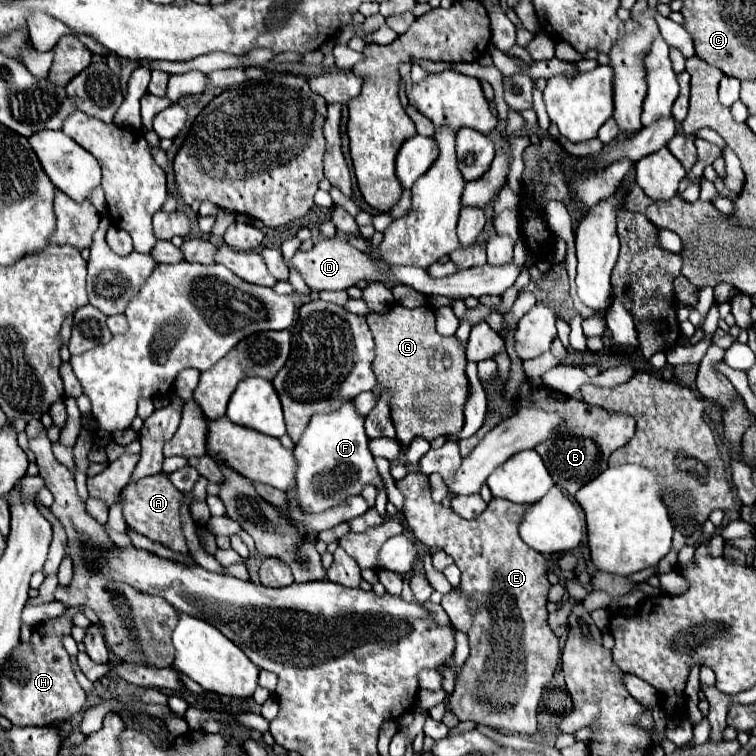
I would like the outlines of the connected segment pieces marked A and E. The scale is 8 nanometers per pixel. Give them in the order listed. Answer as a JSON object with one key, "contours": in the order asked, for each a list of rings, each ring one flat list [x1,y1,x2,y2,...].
{"contours":[[[164,473,146,477,144,481,136,481,136,485,128,483,124,493,124,519,128,527,138,531,140,535,158,541,174,551,188,553,186,539,182,533,182,521,180,521,180,503,182,503,182,493,170,483,170,479]],[[412,471,402,481,396,481,396,487,404,495,402,511,416,539,431,550,444,549,450,557,454,557,456,565,462,571,460,591,472,597,474,625,468,631,470,657,466,659,456,679,456,689,448,699,450,709,456,713,460,721,476,721,488,727,526,735,536,733,536,709,544,687,552,681,554,671,558,667,560,647,558,637,548,627,546,611,546,593,550,589,550,583,546,579,548,561,542,553,528,547,518,535,518,527,528,507,510,503,506,499,492,499,482,515,468,521,456,515,450,507,432,501,428,475,420,471]]]}

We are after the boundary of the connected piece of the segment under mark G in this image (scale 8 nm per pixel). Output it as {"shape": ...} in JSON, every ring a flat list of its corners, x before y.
{"shape":[[392,305,386,313,370,313,368,325,376,345,376,357,372,371,378,383,392,391,390,409,396,427,396,439,402,445,410,445,414,437,424,437,434,441,440,435,458,435,464,427,464,405,470,395,470,383,466,377,466,345,458,341,456,335,444,337,436,331,436,315,430,305,408,309,404,305]]}

